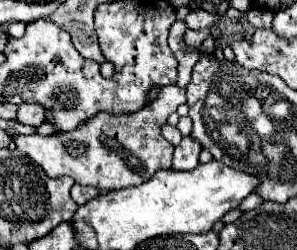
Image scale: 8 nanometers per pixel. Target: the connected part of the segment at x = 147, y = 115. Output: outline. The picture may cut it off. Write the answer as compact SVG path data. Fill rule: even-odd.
M176 84L162 86L158 98L136 114L114 116L100 112L70 132L58 132L52 136L18 136L18 150L40 164L50 178L70 176L78 184L94 186L102 192L138 186L150 180L156 170L172 168L174 146L160 136L160 126L166 124L166 118L184 102L184 88L178 88Z

